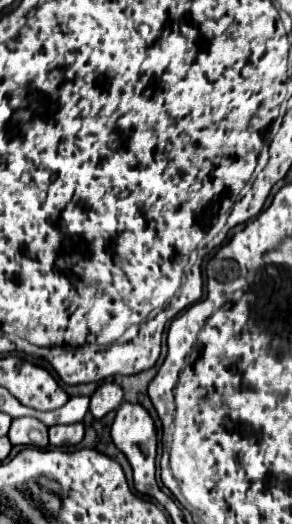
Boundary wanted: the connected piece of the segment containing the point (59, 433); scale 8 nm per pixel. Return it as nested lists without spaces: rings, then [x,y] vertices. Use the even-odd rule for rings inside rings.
[[[83,422],[67,424],[67,426],[51,426],[49,428],[49,442],[53,446],[65,446],[65,444],[79,444],[83,440],[85,426]]]

